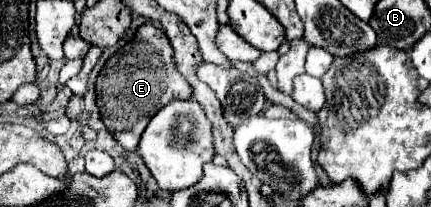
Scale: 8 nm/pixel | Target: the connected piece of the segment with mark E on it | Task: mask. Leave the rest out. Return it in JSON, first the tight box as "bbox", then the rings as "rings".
{"bbox":[95,22,193,150],"rings":[[[145,22],[137,28],[133,38],[105,62],[95,80],[95,96],[101,120],[125,150],[137,150],[139,138],[149,120],[165,104],[171,100],[189,100],[191,94],[193,88],[175,66],[169,38],[151,22]]]}

